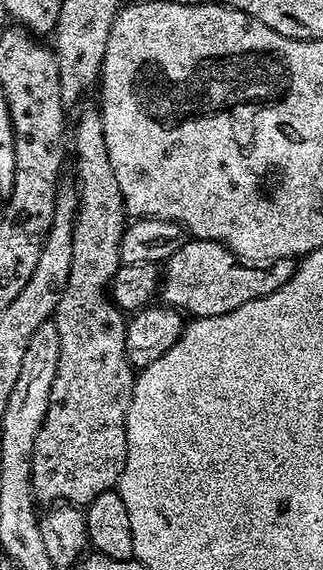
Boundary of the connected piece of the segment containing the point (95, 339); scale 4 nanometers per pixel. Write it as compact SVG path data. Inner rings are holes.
M92 105L92 107L86 108L81 113L80 120L76 123L76 132L73 135L71 132L70 143L71 146L72 143L76 146L77 181L75 180L75 182L78 184L80 207L76 211L76 220L74 221L74 237L72 238L74 255L70 265L70 281L62 293L62 301L58 301L54 316L54 322L58 329L58 337L60 338L58 369L54 377L54 385L50 389L50 405L46 409L46 421L42 421L42 429L38 429L38 437L34 441L34 449L32 450L32 493L44 505L51 504L53 501L59 501L64 505L87 505L90 501L94 501L94 497L98 497L98 493L111 491L119 484L120 474L126 465L126 449L128 448L128 442L126 441L126 417L128 416L128 406L132 400L132 390L136 384L134 368L131 361L126 357L126 345L124 344L126 315L110 298L112 278L117 269L122 265L120 261L120 242L122 241L122 233L126 226L126 212L122 189L118 189L118 181L114 178L114 169L110 165L110 153L106 153L106 137L102 129L102 117L100 116L99 106Z

